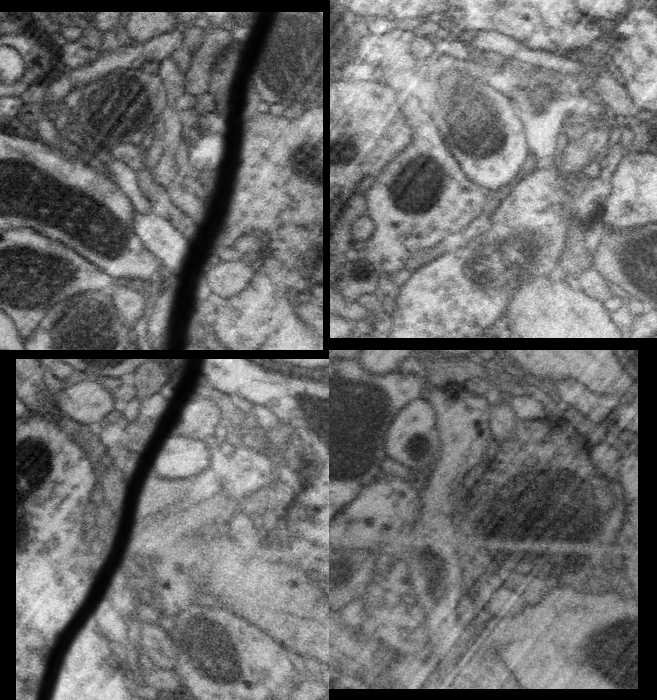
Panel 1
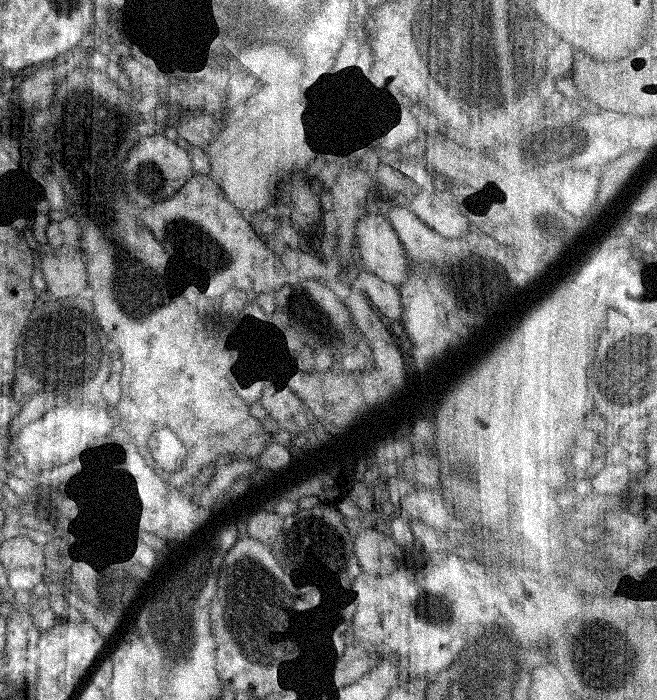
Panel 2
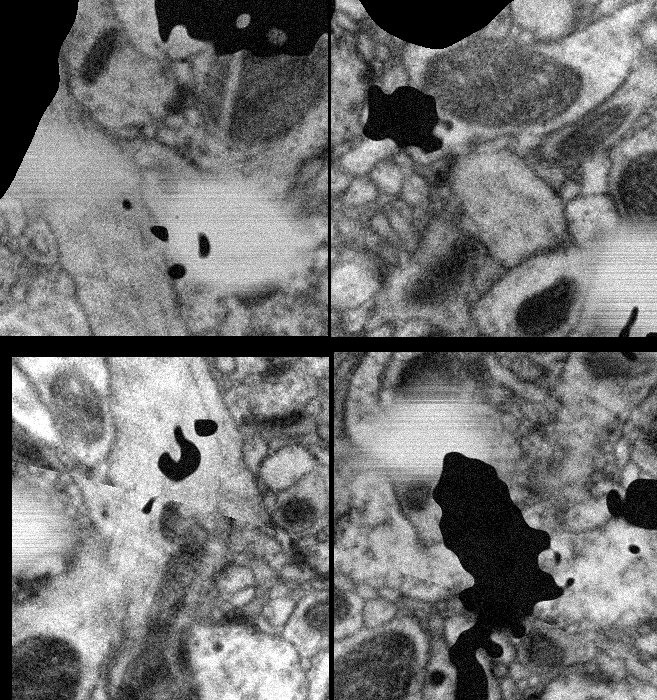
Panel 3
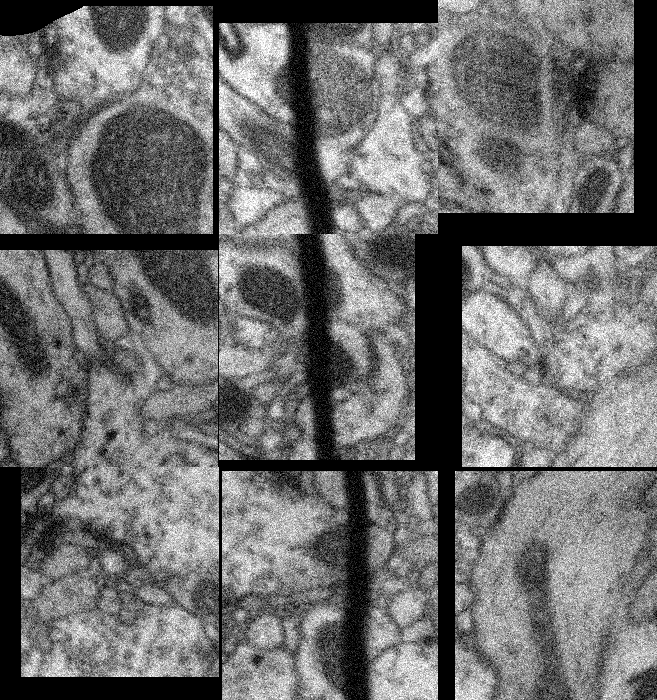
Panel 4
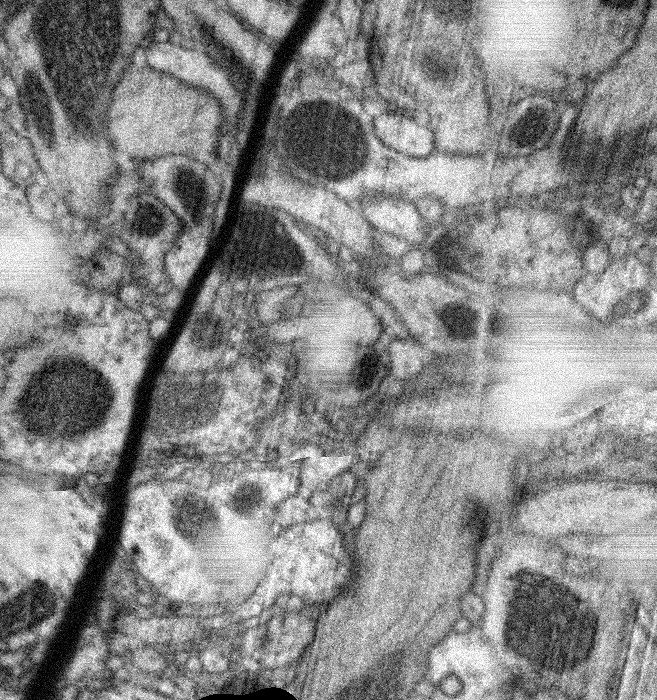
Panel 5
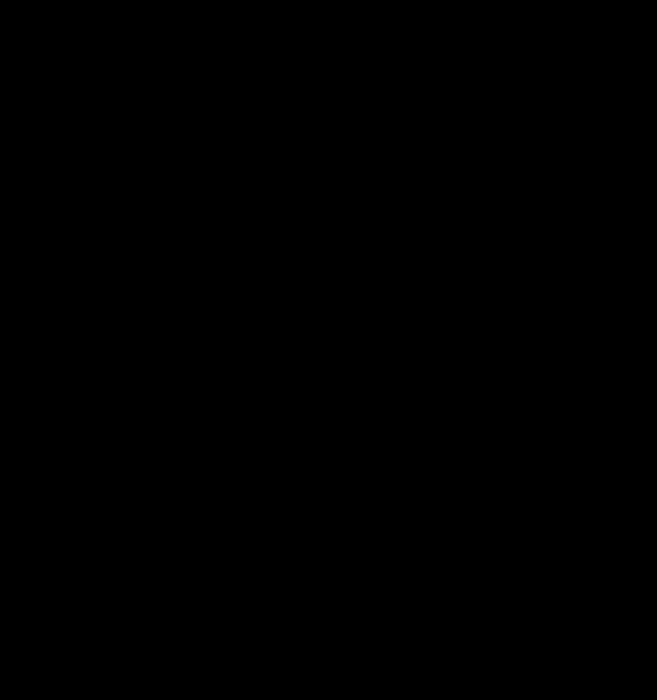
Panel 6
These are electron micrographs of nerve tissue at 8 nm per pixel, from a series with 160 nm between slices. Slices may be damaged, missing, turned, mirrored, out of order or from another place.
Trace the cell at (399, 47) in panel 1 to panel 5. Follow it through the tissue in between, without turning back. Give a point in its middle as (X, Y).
(19, 163)

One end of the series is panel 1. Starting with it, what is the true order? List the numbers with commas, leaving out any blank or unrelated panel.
1, 2, 3, 4, 5

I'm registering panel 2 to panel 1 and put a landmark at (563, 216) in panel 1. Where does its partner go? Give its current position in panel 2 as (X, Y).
(204, 93)

